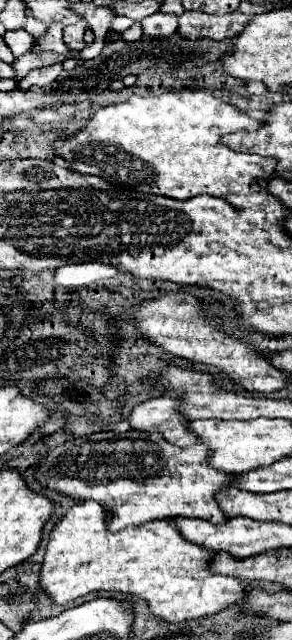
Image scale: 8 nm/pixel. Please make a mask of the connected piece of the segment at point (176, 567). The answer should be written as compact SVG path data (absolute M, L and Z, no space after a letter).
M85 500L69 508L67 516L53 528L41 568L41 584L55 604L65 606L87 592L109 590L147 600L151 614L165 622L187 622L237 604L251 586L249 580L211 572L209 562L217 552L185 540L175 526L175 518L127 526L117 534L107 530L109 518L109 512L97 502Z

